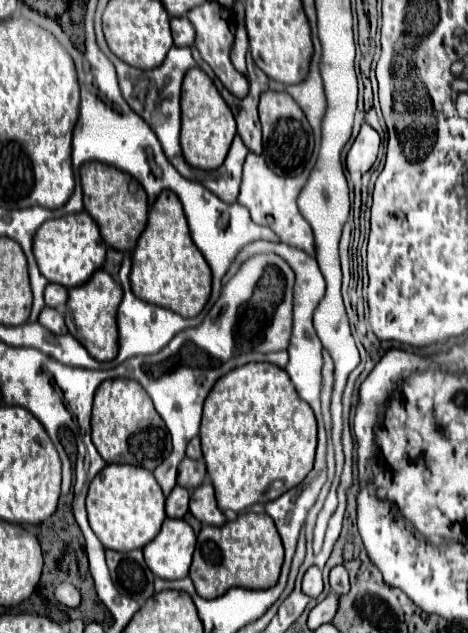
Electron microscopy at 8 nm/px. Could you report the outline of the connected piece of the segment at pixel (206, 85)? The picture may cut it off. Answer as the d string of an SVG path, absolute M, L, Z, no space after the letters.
M193 68L185 74L183 78L183 88L181 88L181 148L183 148L183 158L189 166L199 168L199 170L215 170L223 164L229 146L235 136L235 118L213 86L211 78L201 70Z

